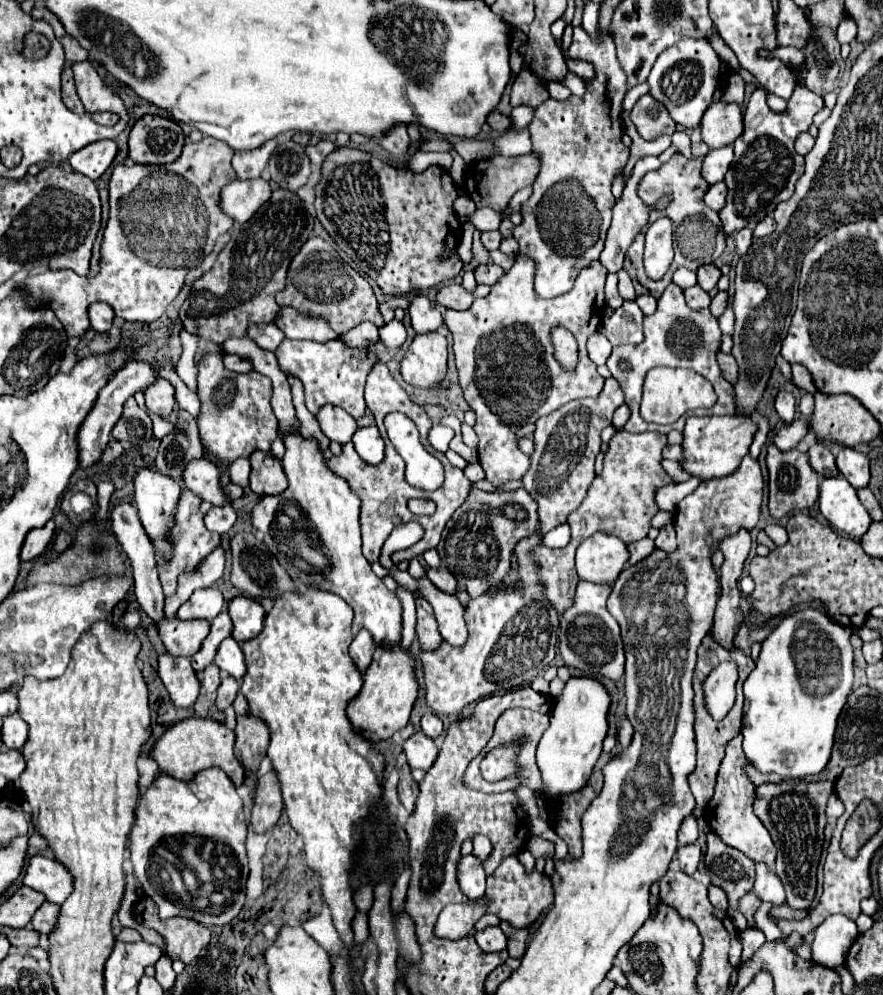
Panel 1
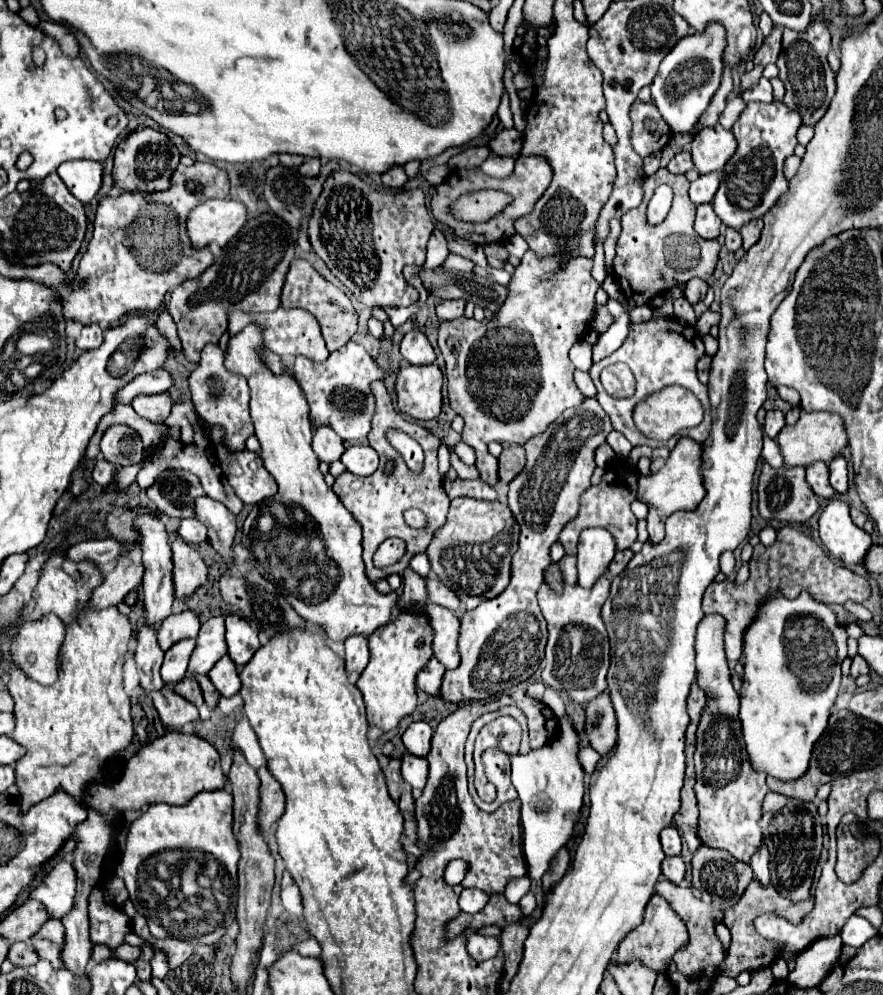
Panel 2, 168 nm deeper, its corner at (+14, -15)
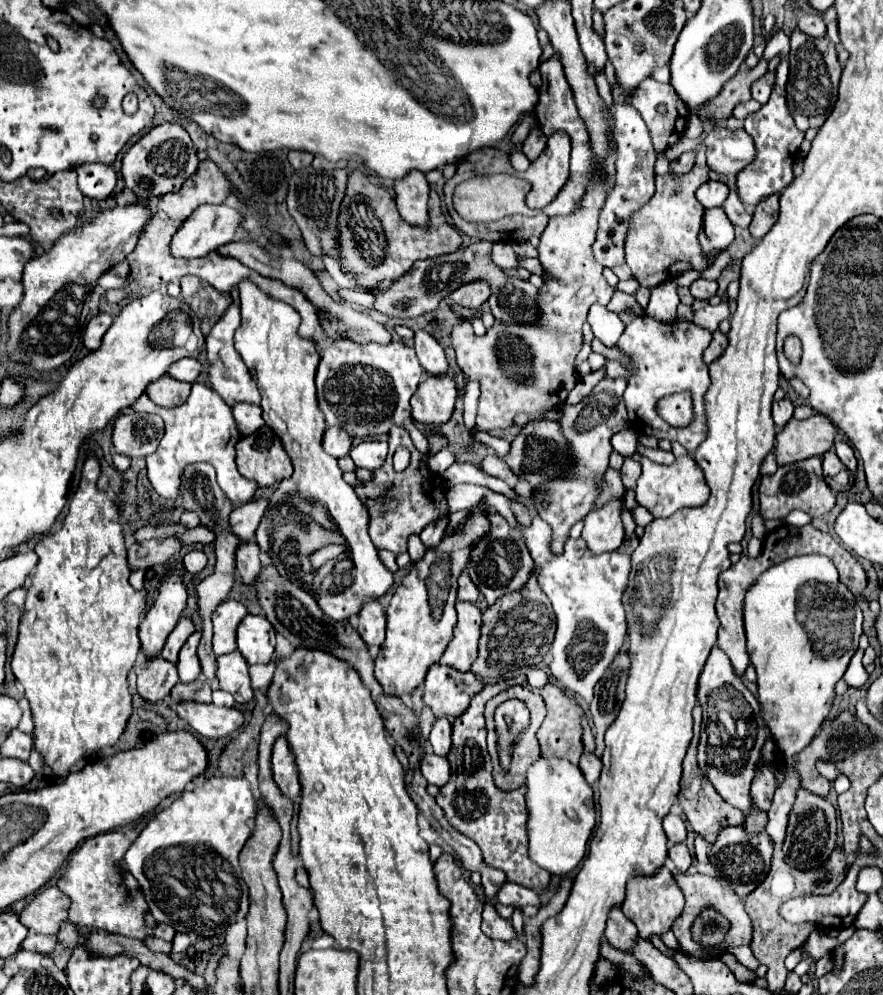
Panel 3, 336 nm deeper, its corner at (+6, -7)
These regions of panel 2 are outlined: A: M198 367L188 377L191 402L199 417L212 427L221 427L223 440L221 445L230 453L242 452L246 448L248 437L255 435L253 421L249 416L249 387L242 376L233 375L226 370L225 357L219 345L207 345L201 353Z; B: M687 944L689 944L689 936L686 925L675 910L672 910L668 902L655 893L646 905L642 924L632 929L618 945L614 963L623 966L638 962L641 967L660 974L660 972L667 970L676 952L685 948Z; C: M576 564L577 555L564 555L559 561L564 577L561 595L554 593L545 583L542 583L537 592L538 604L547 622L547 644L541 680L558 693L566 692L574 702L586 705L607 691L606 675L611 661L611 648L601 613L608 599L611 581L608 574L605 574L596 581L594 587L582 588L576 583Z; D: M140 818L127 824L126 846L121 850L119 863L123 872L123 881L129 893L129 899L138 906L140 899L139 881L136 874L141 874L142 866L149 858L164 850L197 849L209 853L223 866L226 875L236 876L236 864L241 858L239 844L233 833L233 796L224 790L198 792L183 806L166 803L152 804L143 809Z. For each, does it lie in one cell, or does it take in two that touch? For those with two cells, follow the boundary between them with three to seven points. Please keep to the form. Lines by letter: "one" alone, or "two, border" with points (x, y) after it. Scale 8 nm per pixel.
A: one
B: one
C: one
D: one

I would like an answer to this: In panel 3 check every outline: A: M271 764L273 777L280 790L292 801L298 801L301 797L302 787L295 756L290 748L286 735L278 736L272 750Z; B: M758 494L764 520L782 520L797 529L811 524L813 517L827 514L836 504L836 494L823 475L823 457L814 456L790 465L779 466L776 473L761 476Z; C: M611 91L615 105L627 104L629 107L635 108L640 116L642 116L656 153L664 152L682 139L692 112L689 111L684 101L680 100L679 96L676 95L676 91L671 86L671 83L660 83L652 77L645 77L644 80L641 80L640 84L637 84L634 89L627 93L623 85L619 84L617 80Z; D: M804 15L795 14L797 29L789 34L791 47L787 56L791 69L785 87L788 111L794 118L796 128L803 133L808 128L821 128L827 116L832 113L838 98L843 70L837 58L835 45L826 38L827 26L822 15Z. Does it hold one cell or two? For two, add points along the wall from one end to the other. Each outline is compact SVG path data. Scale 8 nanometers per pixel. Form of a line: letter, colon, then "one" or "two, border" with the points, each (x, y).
A: one
B: two, border (812, 517), (806, 511), (796, 509), (791, 511), (782, 520)
C: one
D: two, border (797, 29), (813, 38), (825, 37)

